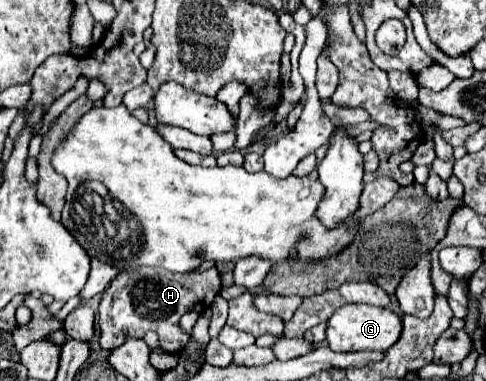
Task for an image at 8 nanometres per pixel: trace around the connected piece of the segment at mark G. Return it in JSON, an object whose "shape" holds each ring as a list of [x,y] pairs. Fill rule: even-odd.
{"shape":[[[352,303],[340,307],[328,321],[326,339],[334,351],[388,351],[402,333],[402,319],[388,307],[370,307],[364,303]]]}

